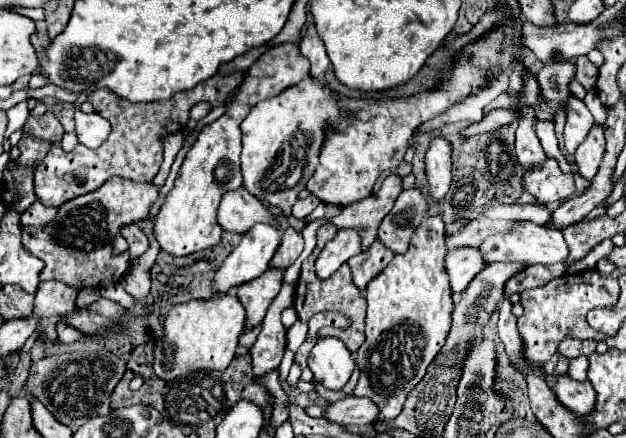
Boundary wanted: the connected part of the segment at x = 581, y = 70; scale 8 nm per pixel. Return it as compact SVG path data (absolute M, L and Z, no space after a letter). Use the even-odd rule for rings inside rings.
M578 57L576 59L576 79L590 91L594 89L594 83L598 79L598 67L590 63L588 57Z

